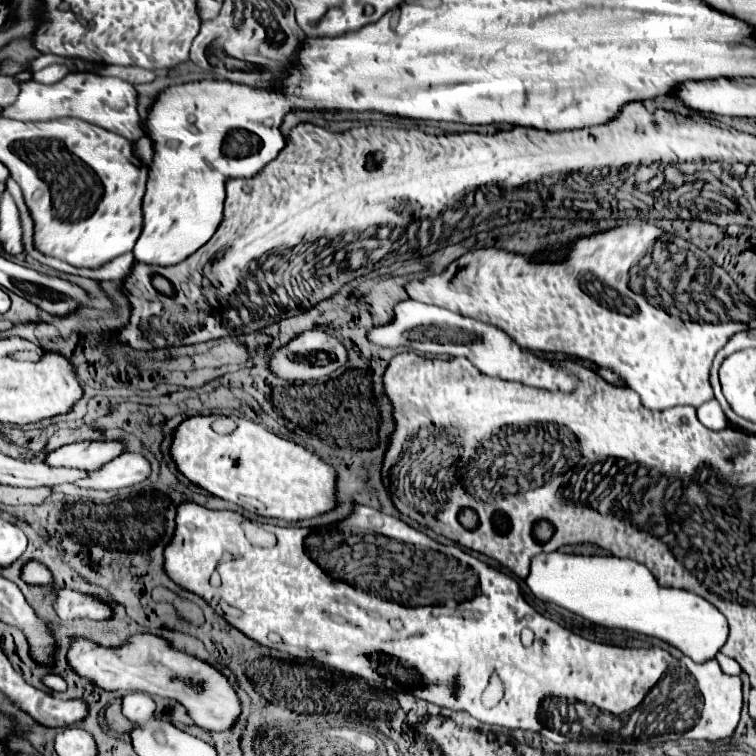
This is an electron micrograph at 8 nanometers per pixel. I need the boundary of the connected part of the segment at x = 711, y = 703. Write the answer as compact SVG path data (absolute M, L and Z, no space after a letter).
M716 660L708 662L708 714L702 710L700 740L730 738L740 722L742 686L740 676L730 676L720 670Z

